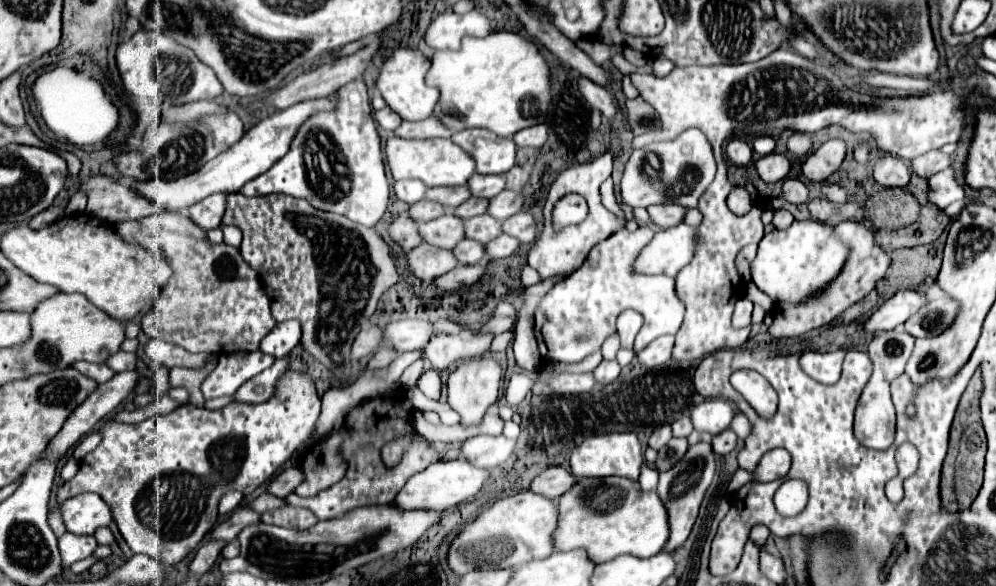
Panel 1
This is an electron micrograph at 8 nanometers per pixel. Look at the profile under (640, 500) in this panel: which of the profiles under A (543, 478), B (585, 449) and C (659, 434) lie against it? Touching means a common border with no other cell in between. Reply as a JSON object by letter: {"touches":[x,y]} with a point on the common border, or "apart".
{"A":{"touches":[567,490]},"B":{"touches":[608,475]},"C":"apart"}

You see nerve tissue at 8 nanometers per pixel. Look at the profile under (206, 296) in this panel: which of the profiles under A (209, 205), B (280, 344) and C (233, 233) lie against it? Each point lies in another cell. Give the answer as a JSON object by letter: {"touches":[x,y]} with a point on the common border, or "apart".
{"A":{"touches":[194,221]},"B":{"touches":[266,335]},"C":{"touches":[230,245]}}

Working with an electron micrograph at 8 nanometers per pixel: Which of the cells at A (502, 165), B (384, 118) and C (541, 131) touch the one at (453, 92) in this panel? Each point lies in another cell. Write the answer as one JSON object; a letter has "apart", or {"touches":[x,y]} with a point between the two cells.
{"A":{"touches":[485,129]},"B":"apart","C":{"touches":[526,127]}}

